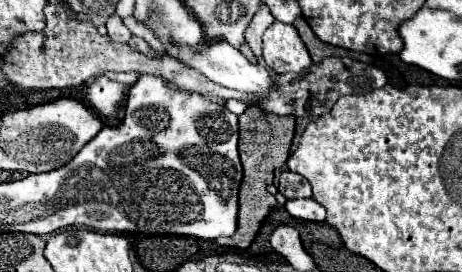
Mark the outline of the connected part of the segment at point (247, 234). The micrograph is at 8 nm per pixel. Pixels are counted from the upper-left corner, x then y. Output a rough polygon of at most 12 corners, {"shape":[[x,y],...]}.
{"shape":[[240,115],[244,167],[238,229],[216,239],[248,249],[270,209],[266,191],[288,159],[294,117]]}

